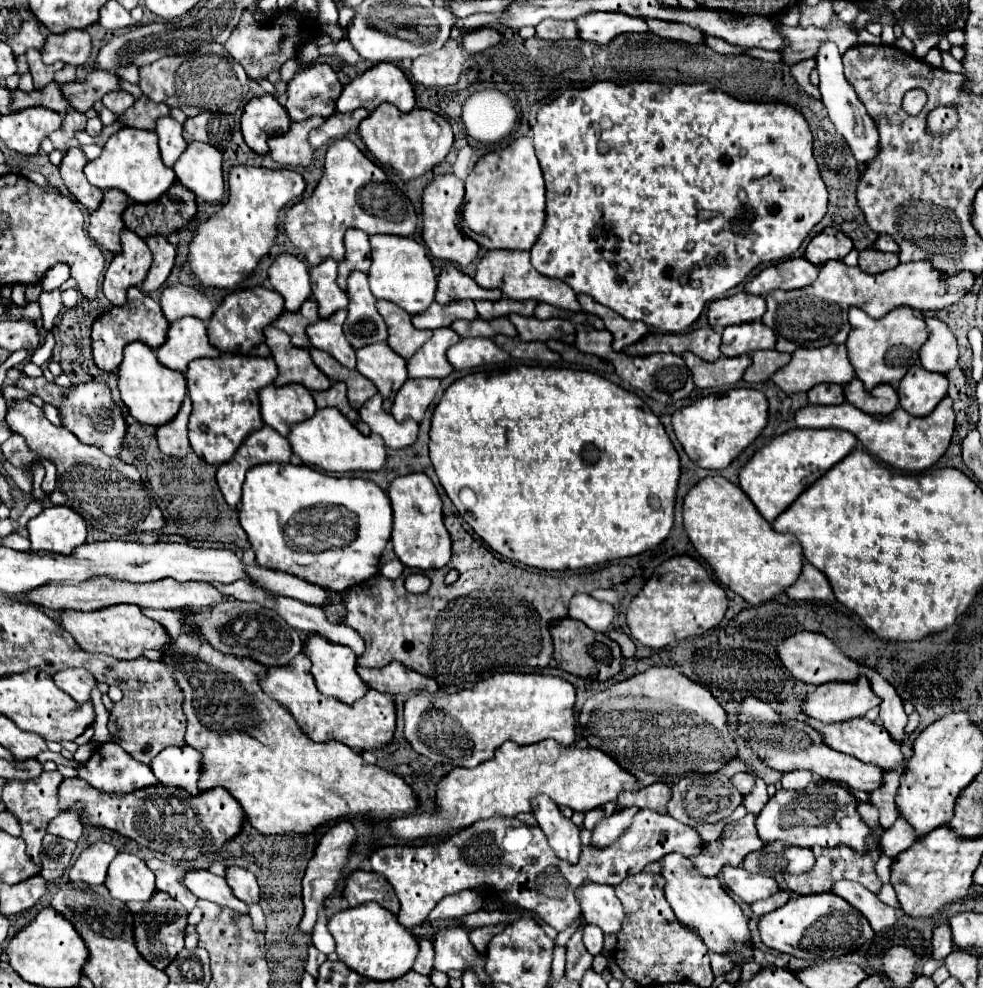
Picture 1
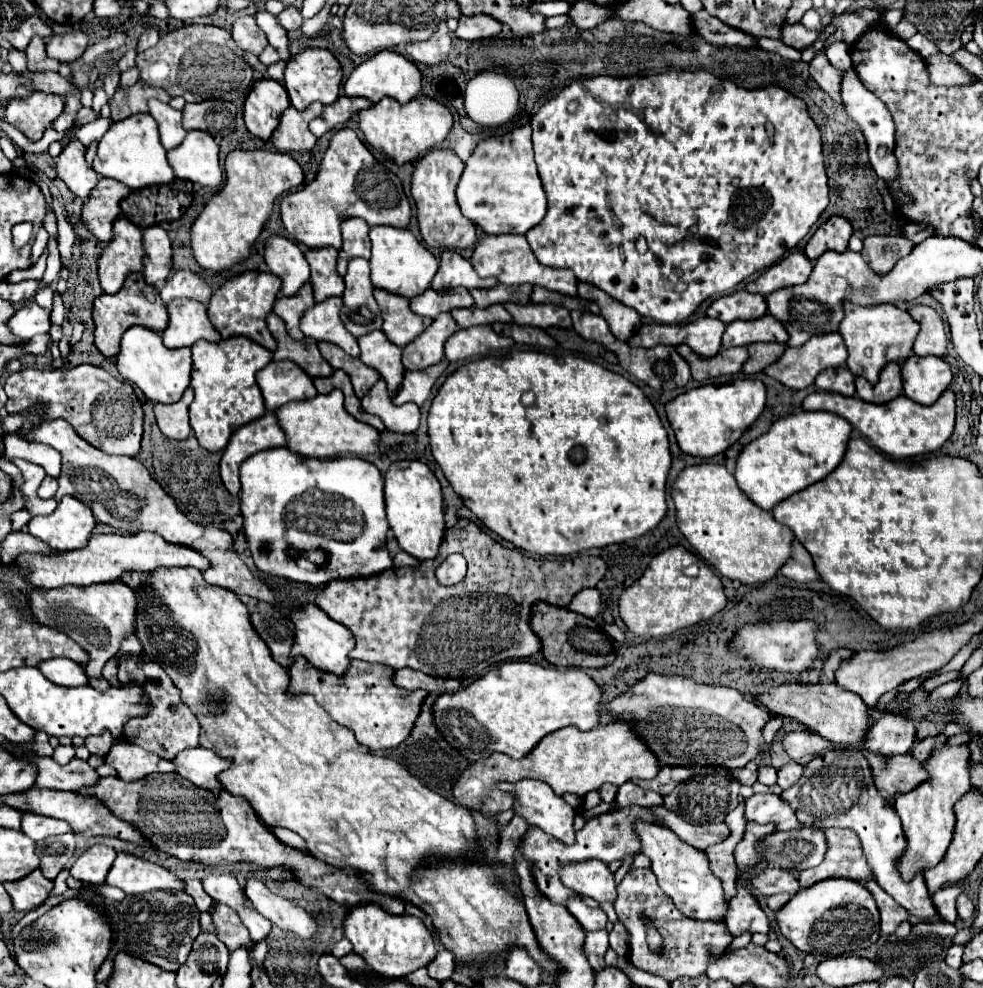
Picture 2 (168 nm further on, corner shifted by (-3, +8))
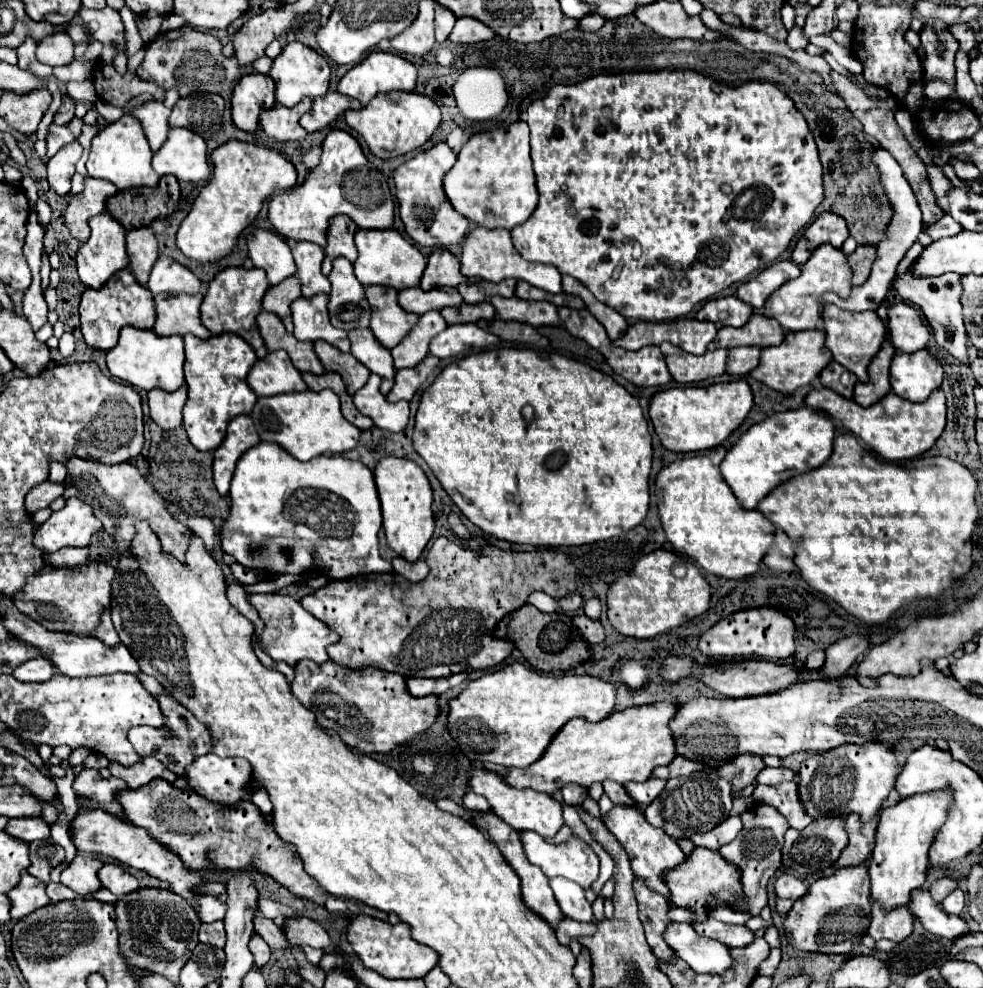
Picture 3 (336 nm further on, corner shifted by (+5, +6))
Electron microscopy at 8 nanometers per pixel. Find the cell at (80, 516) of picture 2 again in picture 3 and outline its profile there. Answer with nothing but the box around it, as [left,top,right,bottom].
[33,499,103,553]

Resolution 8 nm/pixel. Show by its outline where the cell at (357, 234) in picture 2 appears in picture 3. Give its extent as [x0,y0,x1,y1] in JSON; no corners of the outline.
[323,215,357,275]

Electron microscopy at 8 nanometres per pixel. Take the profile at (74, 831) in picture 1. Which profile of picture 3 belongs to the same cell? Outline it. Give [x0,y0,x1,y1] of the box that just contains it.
[5,817,49,843]

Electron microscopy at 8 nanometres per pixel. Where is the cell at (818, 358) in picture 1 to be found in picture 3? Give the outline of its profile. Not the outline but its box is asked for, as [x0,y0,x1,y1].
[749,329,831,393]

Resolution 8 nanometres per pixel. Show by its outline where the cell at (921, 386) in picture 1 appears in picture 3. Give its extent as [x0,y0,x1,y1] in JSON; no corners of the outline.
[891,349,943,401]

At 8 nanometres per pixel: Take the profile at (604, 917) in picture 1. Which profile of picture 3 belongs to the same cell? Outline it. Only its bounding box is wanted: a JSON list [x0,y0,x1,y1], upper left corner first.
[519,831,599,889]

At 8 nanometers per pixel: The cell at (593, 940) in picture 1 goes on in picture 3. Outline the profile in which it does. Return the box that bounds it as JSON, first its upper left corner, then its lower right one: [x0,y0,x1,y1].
[549,877,593,921]

